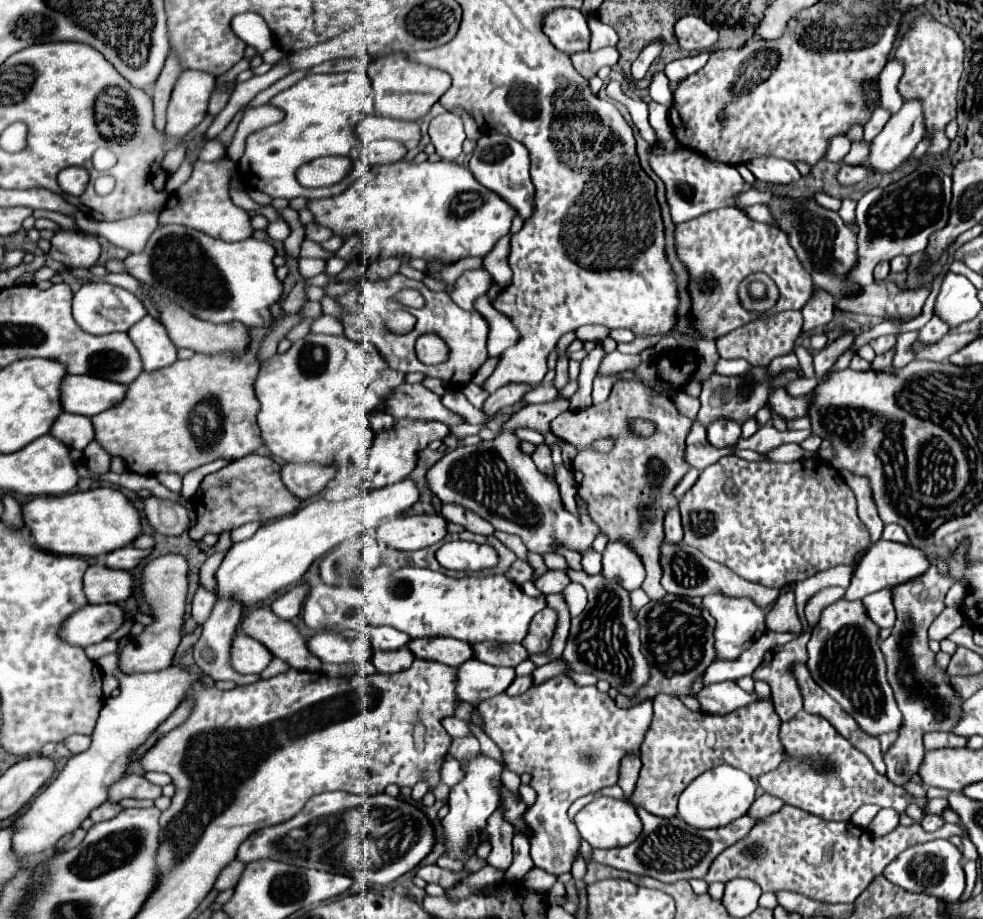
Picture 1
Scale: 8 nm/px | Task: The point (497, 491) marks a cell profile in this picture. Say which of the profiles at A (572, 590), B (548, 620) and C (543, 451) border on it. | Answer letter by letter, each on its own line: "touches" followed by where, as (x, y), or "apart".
A: apart
B: apart
C: touches (540, 469)

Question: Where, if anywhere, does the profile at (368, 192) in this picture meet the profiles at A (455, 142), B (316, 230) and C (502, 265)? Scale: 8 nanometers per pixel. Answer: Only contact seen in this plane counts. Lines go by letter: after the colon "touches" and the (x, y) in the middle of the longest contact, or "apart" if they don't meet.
A: touches (448, 160)
B: touches (325, 226)
C: touches (496, 243)

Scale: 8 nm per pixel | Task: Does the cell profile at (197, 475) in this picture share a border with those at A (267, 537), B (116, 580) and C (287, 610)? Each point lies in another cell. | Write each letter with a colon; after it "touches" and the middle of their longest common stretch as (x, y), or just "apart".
A: apart
B: apart
C: apart

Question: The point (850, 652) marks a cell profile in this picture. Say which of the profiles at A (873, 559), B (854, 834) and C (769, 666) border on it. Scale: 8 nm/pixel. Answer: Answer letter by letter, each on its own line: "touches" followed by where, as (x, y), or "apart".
A: touches (852, 600)
B: apart
C: touches (806, 646)

